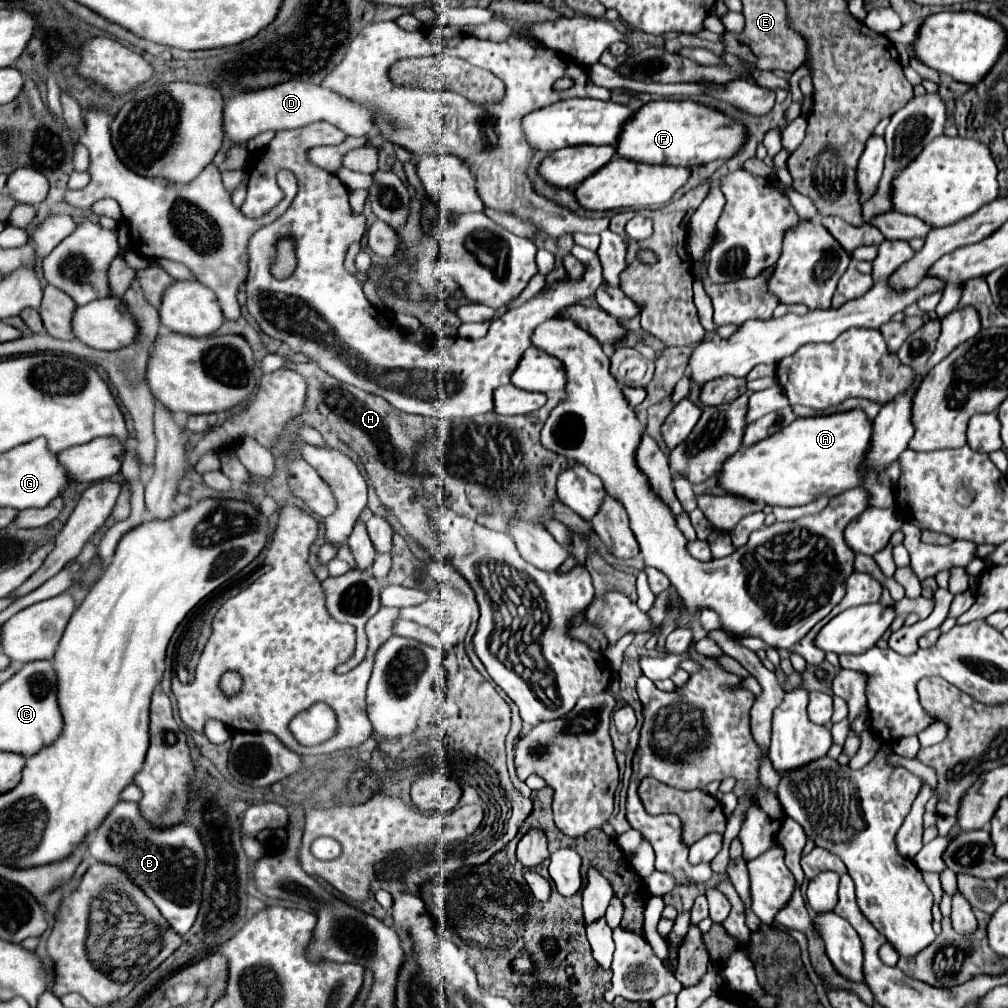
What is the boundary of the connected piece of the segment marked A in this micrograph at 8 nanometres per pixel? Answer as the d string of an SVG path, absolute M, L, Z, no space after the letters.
M847 411L825 417L795 419L791 425L783 427L775 435L749 445L745 451L735 451L723 461L723 467L717 475L717 485L727 495L739 495L741 499L751 499L753 503L763 501L771 507L795 507L815 501L819 495L835 497L847 489L853 489L861 483L859 463L871 439L871 421L863 411Z

